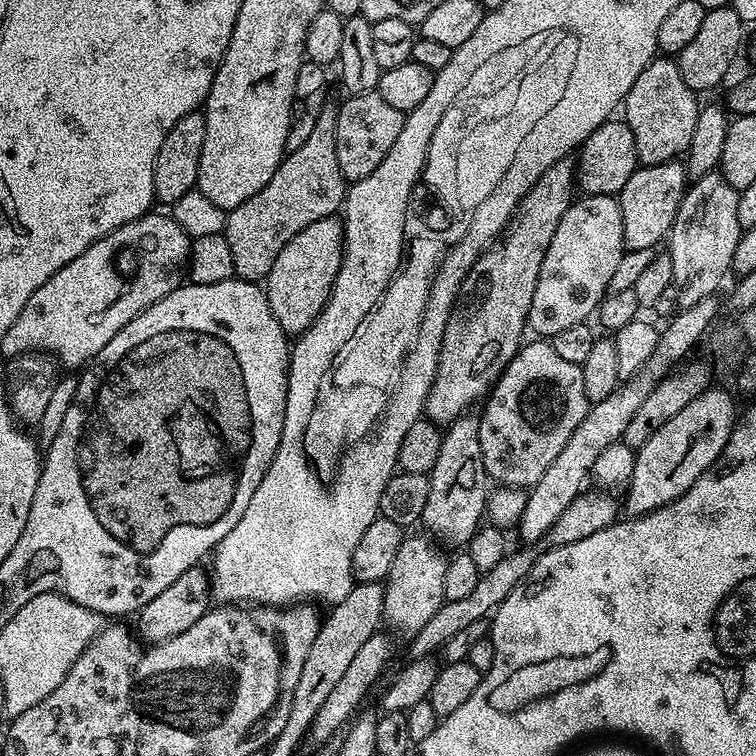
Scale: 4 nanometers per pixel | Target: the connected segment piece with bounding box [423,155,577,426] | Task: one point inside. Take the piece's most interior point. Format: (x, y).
(482, 335)

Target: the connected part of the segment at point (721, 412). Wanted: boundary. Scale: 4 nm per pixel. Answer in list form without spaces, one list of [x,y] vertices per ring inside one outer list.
[[[715,386],[707,388],[688,406],[683,406],[641,448],[635,449],[632,478],[626,485],[624,493],[628,493],[624,502],[622,498],[623,511],[629,517],[647,516],[654,509],[682,498],[721,456],[738,419],[738,407],[734,404],[733,393],[729,392]]]

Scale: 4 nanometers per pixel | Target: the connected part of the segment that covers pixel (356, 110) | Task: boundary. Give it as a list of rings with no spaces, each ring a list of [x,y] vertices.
[[[376,90],[349,95],[346,100],[348,101],[344,105],[342,103],[339,105],[336,113],[336,149],[338,166],[342,170],[345,181],[355,182],[366,178],[380,165],[382,158],[390,154],[390,146],[394,146],[394,142],[398,142],[398,134],[402,134],[406,116],[405,113],[394,110],[394,106],[389,106],[386,98],[382,98]]]

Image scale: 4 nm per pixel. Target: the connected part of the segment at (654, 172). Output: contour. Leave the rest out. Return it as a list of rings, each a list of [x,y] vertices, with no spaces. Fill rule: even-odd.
[[[679,159],[667,160],[665,164],[645,164],[637,167],[634,174],[622,186],[618,193],[620,209],[622,210],[622,234],[624,235],[624,247],[627,251],[655,249],[656,243],[663,241],[672,230],[672,223],[678,214],[678,206],[682,202],[684,193],[690,183],[685,165]]]

